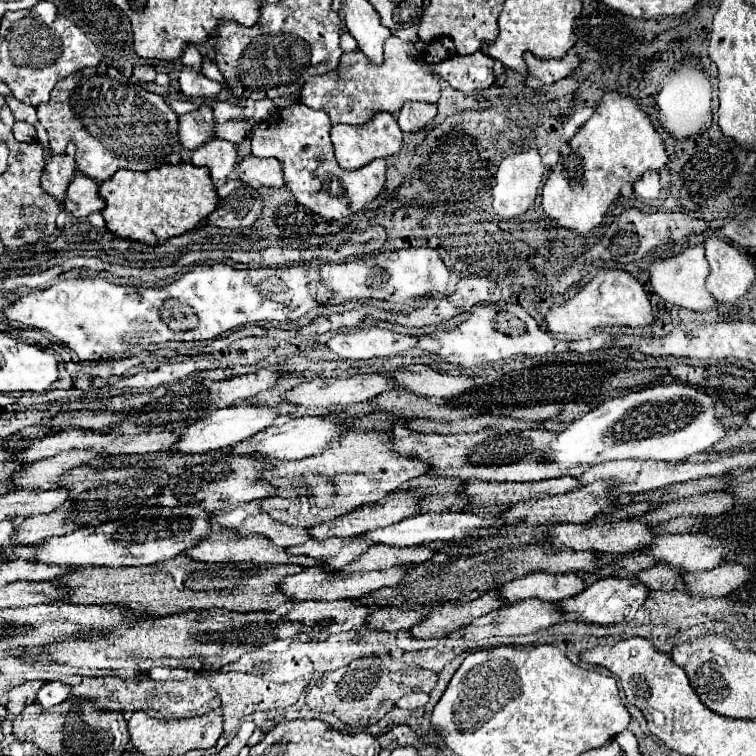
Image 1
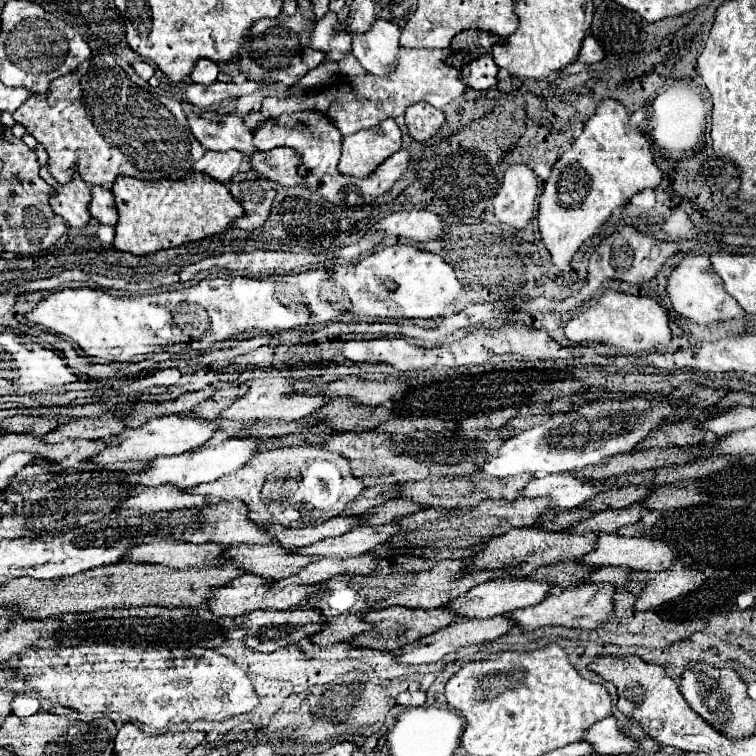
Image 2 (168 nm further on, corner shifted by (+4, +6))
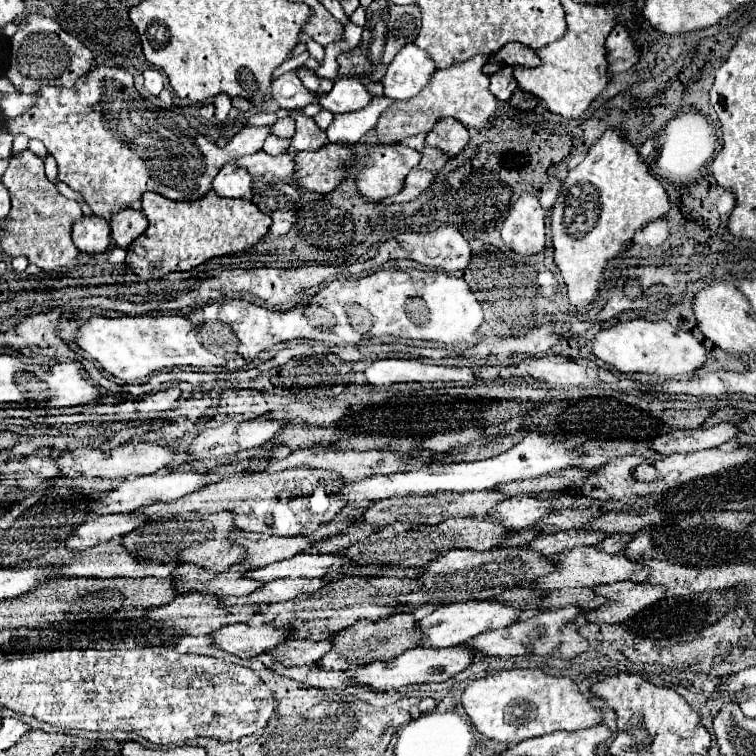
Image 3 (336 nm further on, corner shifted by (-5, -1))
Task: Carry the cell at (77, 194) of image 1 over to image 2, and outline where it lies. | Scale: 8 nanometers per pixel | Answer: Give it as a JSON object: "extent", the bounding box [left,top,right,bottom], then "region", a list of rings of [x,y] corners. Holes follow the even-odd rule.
{"extent":[89,187,117,225],"region":[[[91,187],[89,213],[99,223],[115,225],[117,223],[117,211],[115,211],[115,203],[113,203],[113,193],[105,187]]]}

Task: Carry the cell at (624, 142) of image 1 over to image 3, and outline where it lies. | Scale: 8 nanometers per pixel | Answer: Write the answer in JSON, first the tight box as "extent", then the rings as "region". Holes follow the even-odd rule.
{"extent":[550,130,670,306],"region":[[[608,130],[586,154],[586,158],[568,174],[568,178],[562,184],[562,190],[556,198],[556,204],[552,208],[550,216],[550,232],[552,232],[552,246],[554,246],[554,262],[560,268],[568,298],[574,306],[586,306],[590,304],[598,290],[608,280],[604,276],[604,270],[608,268],[608,262],[618,258],[624,248],[632,242],[634,232],[644,228],[646,224],[664,218],[670,210],[668,196],[662,188],[662,184],[648,172],[648,166],[640,158],[638,150],[618,132]]]}

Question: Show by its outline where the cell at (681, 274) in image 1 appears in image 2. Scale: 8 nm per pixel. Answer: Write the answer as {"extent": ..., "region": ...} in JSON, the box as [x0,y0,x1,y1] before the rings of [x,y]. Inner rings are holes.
{"extent":[667,255,743,325],"region":[[[685,255],[683,261],[671,269],[667,277],[667,295],[673,303],[673,309],[699,325],[711,325],[717,321],[741,317],[743,309],[739,307],[739,303],[725,293],[721,279],[707,269],[709,269],[707,255]]]}

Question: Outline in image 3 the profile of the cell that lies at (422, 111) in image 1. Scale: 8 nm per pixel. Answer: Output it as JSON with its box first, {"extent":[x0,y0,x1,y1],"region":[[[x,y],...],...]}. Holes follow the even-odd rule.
{"extent":[426,118,468,156],"region":[[[446,118],[442,122],[438,120],[434,130],[426,136],[426,146],[434,146],[452,156],[458,156],[466,148],[468,138],[468,130],[458,120]]]}

